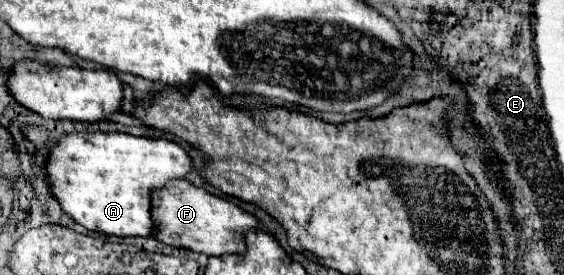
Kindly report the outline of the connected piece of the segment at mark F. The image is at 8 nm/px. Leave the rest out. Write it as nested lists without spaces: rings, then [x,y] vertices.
[[[170,181],[164,189],[156,189],[152,193],[152,213],[154,221],[158,221],[158,229],[154,231],[156,239],[172,247],[186,247],[204,253],[208,257],[246,253],[246,233],[264,227],[252,213],[188,181]]]

